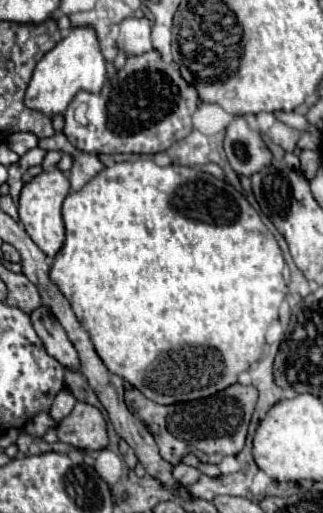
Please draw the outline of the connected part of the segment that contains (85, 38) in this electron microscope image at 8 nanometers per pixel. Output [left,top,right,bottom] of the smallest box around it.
[24,25,106,117]

